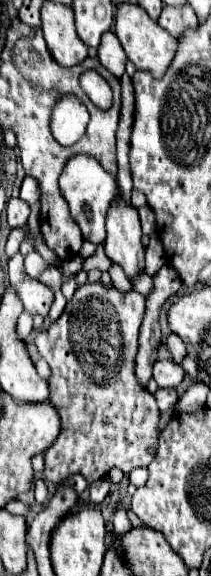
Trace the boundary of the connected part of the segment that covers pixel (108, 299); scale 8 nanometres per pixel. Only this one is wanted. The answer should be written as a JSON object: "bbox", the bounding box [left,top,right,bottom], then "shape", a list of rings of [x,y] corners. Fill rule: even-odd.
{"bbox":[36,283,158,485],"shape":[[[86,283],[76,289],[74,297],[66,303],[64,313],[58,321],[50,323],[36,337],[38,353],[48,361],[52,369],[50,377],[50,403],[58,409],[62,419],[62,431],[56,443],[44,453],[46,469],[44,479],[54,485],[62,483],[66,477],[78,473],[88,483],[104,479],[110,469],[118,467],[130,473],[136,467],[146,467],[156,455],[158,445],[158,407],[154,395],[138,385],[134,375],[134,357],[138,351],[138,331],[144,319],[146,299],[144,295],[130,291],[120,293],[116,289],[104,289],[100,283]]]}

